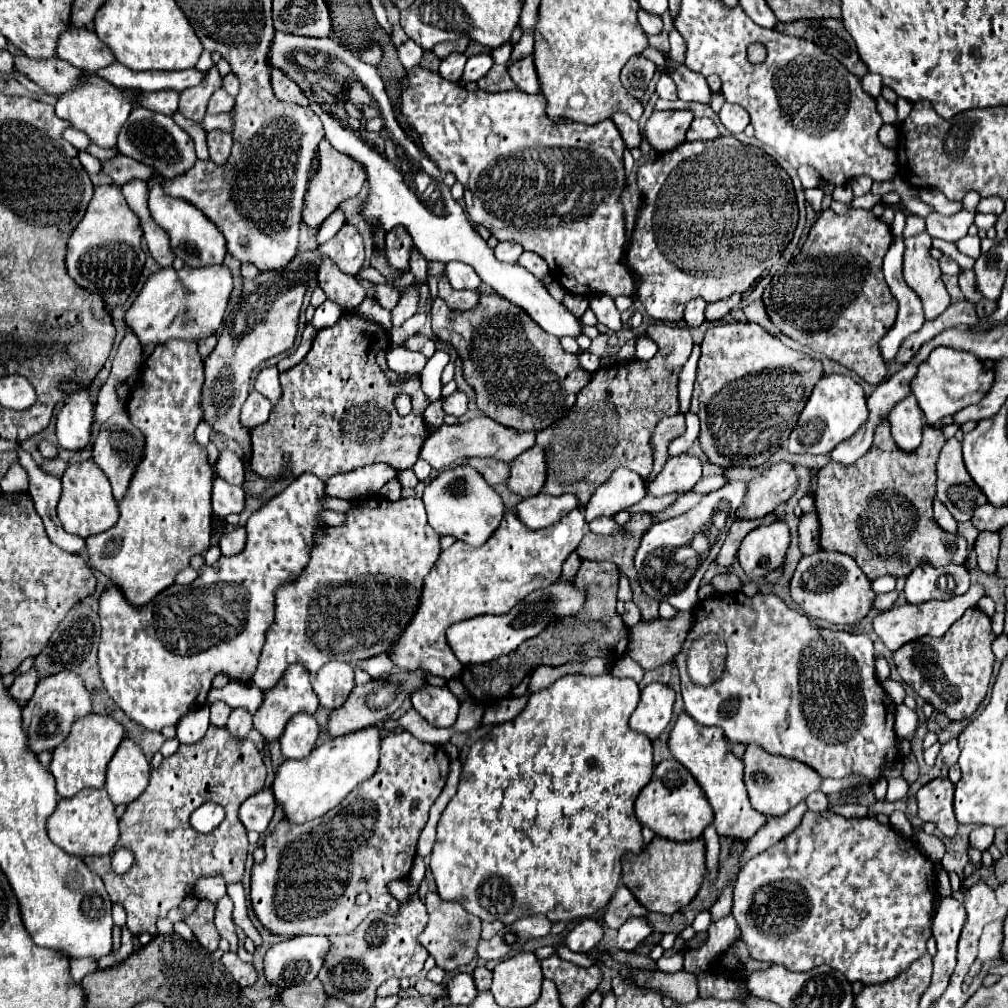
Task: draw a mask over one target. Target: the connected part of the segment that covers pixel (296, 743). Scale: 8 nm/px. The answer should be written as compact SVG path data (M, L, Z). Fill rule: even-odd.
M308 713L294 715L280 737L280 747L286 759L304 759L316 747L320 735L318 721Z

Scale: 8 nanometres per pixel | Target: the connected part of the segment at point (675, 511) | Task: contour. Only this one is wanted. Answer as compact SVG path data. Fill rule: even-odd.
M686 493L686 495L680 495L672 505L668 505L666 509L658 511L658 513L650 513L652 521L654 523L660 523L660 521L666 521L666 519L672 519L672 517L678 517L682 513L686 513L688 509L692 509L698 501L701 501L705 494L698 493Z

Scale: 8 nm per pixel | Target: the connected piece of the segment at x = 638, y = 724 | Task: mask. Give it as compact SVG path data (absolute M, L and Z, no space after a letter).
M650 683L642 689L640 703L630 717L630 727L656 739L672 721L674 691L664 683Z

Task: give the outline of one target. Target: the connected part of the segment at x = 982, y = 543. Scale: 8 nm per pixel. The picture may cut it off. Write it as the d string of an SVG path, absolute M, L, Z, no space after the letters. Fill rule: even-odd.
M982 531L974 543L976 555L978 555L978 567L986 575L996 573L996 563L998 563L998 547L1000 547L1000 535Z

